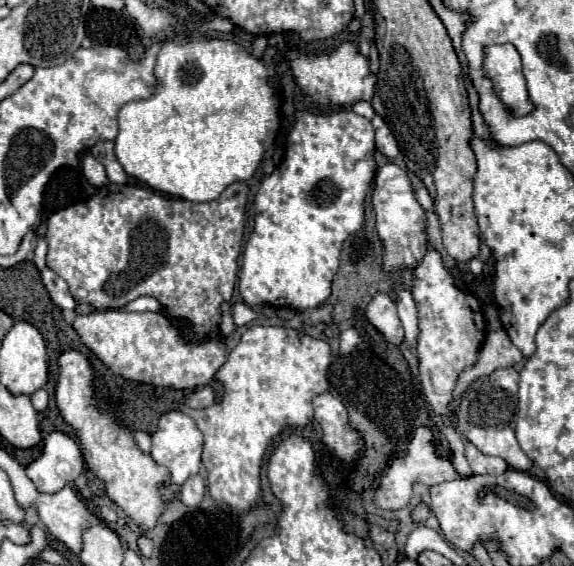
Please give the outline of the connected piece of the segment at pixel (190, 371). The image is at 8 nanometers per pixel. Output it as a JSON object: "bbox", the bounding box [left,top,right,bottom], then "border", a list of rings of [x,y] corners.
{"bbox":[73,310,225,390],"border":[[[95,310],[91,314],[77,314],[73,328],[103,364],[115,374],[135,382],[193,390],[207,386],[225,362],[225,342],[219,336],[207,338],[205,342],[185,342],[179,328],[161,312]]]}

